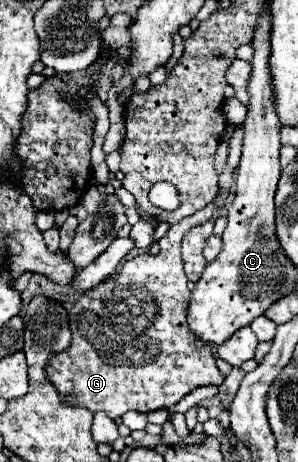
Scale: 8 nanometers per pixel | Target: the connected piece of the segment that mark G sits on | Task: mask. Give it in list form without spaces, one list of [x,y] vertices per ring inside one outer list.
[[[207,205],[207,209],[201,209],[199,213],[193,213],[171,225],[169,231],[159,239],[159,255],[143,253],[131,261],[125,261],[115,273],[111,273],[109,279],[77,299],[77,303],[69,311],[71,345],[61,353],[51,355],[45,369],[45,375],[51,379],[59,395],[63,395],[63,403],[85,407],[91,413],[103,411],[111,419],[117,419],[127,411],[149,413],[157,409],[167,409],[197,387],[219,387],[223,383],[223,375],[219,373],[213,359],[213,349],[209,345],[199,345],[195,341],[195,335],[187,329],[187,305],[191,291],[187,289],[187,277],[181,261],[183,235],[191,227],[209,221],[211,213],[213,205]]]

